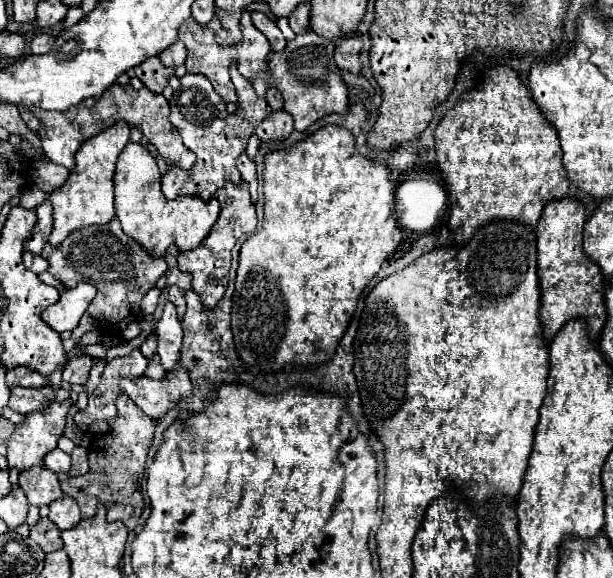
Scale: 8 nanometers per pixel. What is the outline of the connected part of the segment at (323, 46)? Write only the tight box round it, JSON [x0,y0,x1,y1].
[268,31,348,131]

